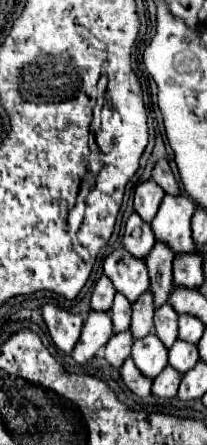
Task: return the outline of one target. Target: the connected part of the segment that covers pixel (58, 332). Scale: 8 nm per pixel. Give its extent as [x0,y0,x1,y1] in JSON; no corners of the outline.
[42,303,82,355]

